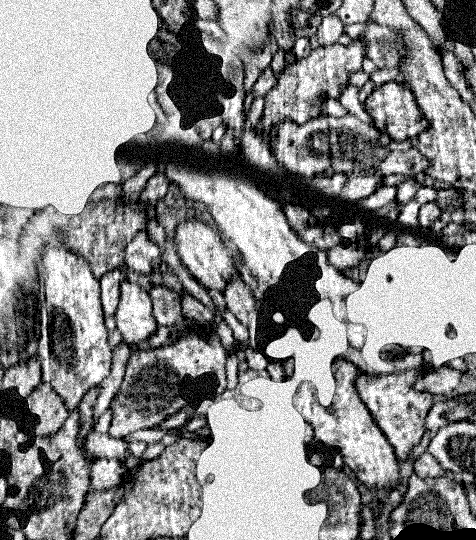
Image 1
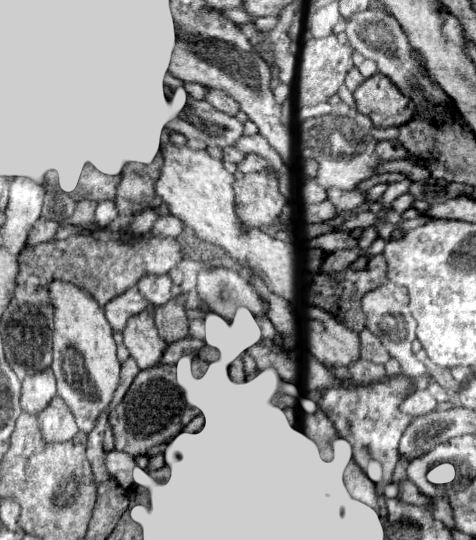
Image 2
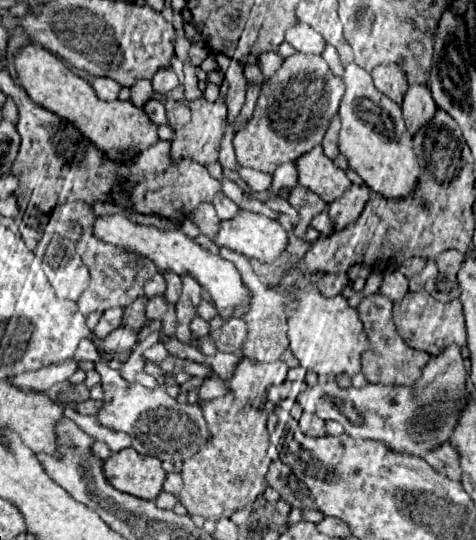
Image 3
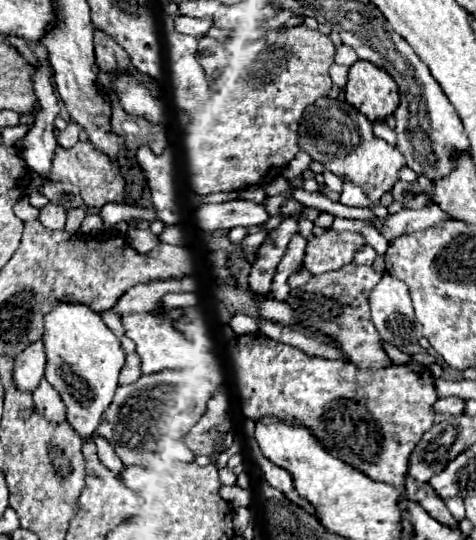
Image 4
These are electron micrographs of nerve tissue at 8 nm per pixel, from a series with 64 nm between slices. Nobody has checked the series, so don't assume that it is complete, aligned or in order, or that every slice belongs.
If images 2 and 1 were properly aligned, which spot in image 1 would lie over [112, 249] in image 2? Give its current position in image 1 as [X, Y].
[106, 218]

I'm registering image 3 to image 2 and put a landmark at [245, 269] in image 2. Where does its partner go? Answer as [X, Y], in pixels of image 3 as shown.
[255, 269]

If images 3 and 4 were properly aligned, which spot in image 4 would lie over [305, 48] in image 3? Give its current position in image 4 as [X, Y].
[134, 466]

